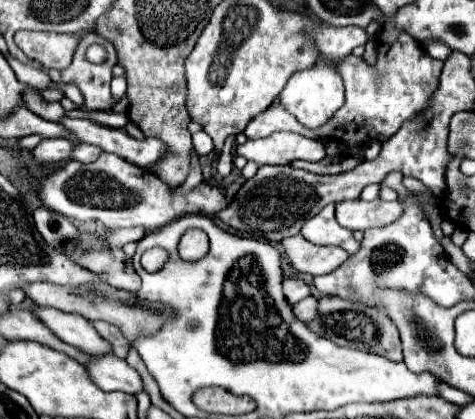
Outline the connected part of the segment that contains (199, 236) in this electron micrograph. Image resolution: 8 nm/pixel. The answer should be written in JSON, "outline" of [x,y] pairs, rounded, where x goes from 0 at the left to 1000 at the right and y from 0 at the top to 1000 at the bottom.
{"outline":[[[398,547],[381,566],[375,604],[389,623],[419,623],[440,599],[440,570],[423,547]]]}

